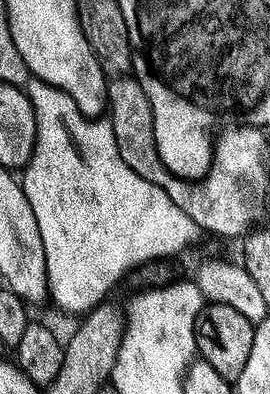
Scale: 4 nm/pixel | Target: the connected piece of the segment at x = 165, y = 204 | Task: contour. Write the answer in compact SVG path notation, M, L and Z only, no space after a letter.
M29 80L26 92L34 107L36 142L32 158L28 160L28 164L22 170L22 188L30 203L30 211L34 211L34 219L38 219L38 235L42 235L42 247L46 253L50 301L64 313L84 315L107 298L104 296L127 275L128 269L134 268L135 265L144 265L147 261L156 261L159 257L172 257L175 253L182 252L196 236L201 236L202 231L194 223L194 219L190 219L190 215L186 215L186 211L182 211L182 207L178 207L178 203L174 203L174 199L170 199L170 195L166 195L166 191L162 191L162 187L142 179L142 175L138 175L138 171L130 171L130 167L126 167L126 159L122 159L122 155L118 151L118 143L114 139L111 120L92 120L84 117L82 112L78 111L78 103L74 103L74 99L70 99L70 95L66 95L64 89L48 85L45 81Z

